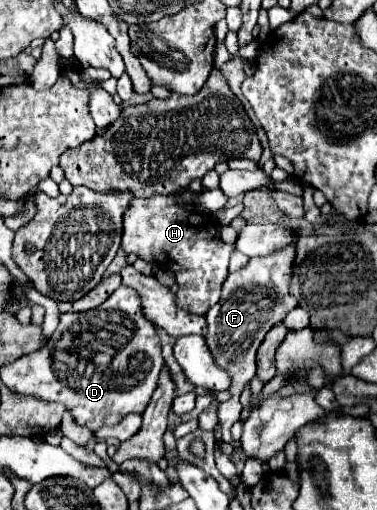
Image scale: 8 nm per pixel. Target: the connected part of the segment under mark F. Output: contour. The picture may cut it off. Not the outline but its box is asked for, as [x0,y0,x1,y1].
[207,244,297,448]

